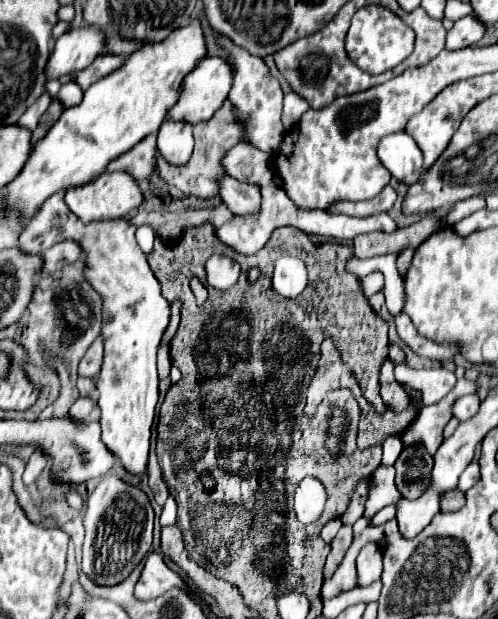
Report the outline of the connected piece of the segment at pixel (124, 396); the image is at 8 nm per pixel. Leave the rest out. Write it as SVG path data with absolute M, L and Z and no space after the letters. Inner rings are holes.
M54 193L20 233L20 247L26 253L44 253L64 239L80 241L88 255L86 279L102 295L102 337L104 365L98 375L98 405L102 409L102 441L132 473L146 473L150 429L158 403L156 351L170 323L170 303L162 297L146 255L134 239L136 227L126 219L84 225L64 203L64 193Z

